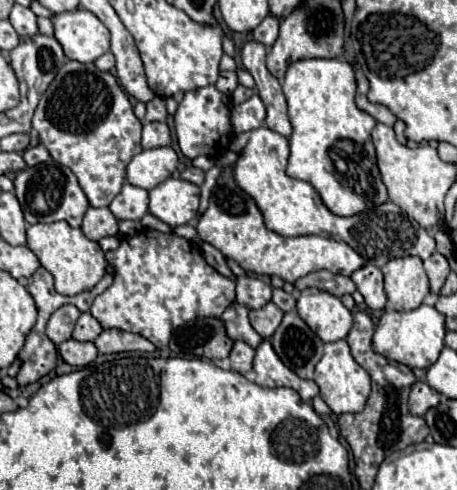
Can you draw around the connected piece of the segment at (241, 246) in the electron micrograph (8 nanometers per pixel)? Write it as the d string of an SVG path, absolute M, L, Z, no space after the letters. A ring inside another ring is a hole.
M231 167L221 169L221 175L211 191L209 207L197 221L197 235L201 241L217 247L227 259L235 261L245 271L253 271L255 275L279 275L283 281L289 283L295 283L297 279L319 269L351 275L353 271L357 271L357 267L365 265L361 255L357 255L343 241L319 235L283 237L269 231L263 223L263 215L255 205L255 201L247 193L243 193L243 189L233 179Z

